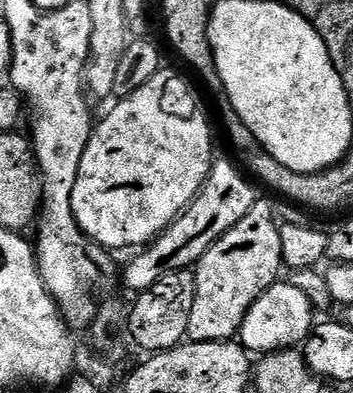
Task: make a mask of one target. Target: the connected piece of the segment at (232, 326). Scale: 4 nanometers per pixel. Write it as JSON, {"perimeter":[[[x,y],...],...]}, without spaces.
{"perimeter":[[[264,202],[254,204],[251,211],[214,242],[195,265],[195,306],[191,306],[188,339],[198,344],[232,341],[241,331],[247,310],[251,310],[251,306],[272,284],[278,283],[280,276],[277,275],[283,272],[282,254],[281,230],[278,221],[273,221],[272,210]]]}

